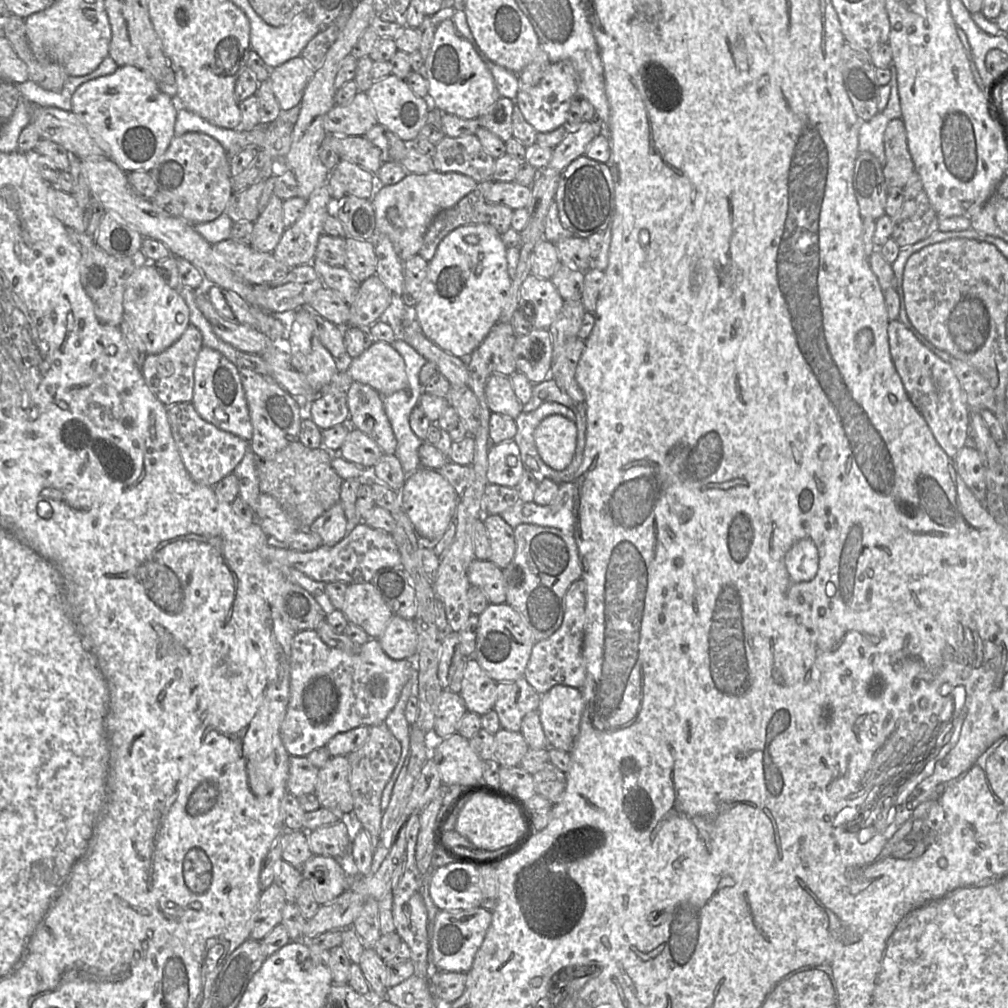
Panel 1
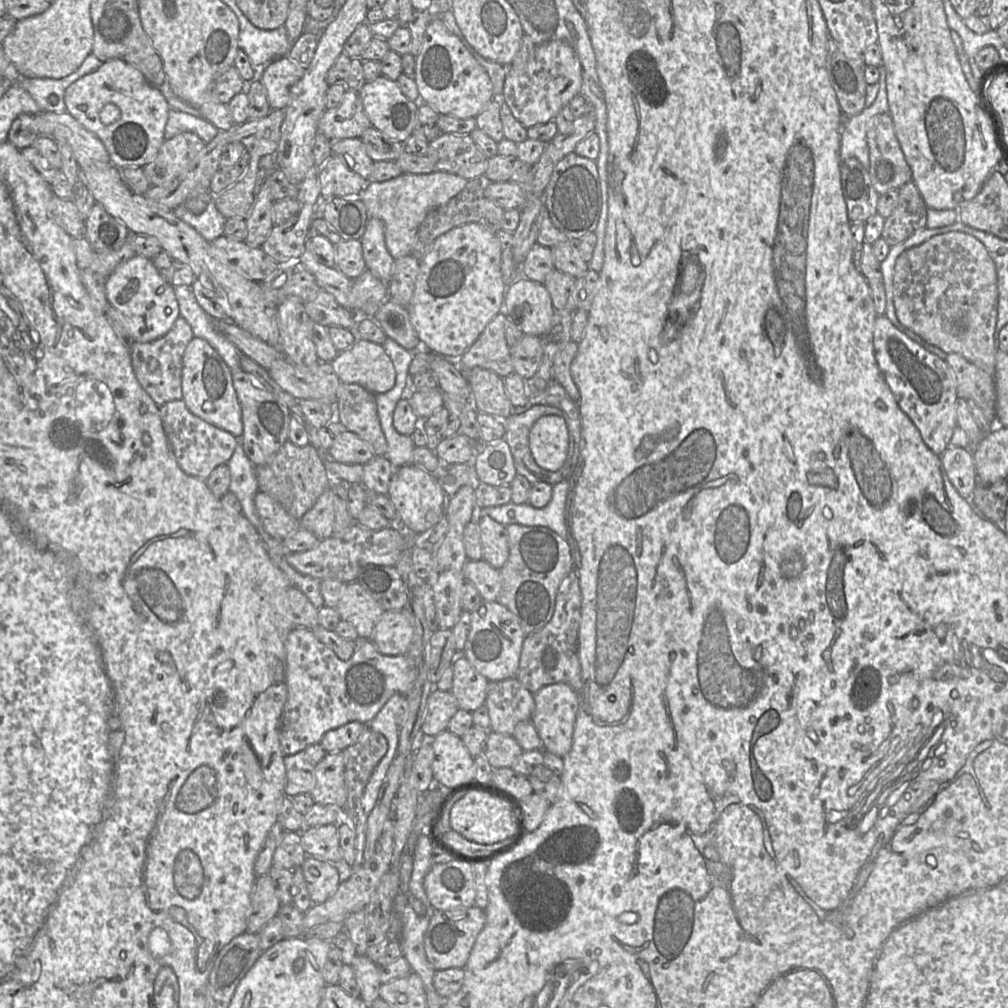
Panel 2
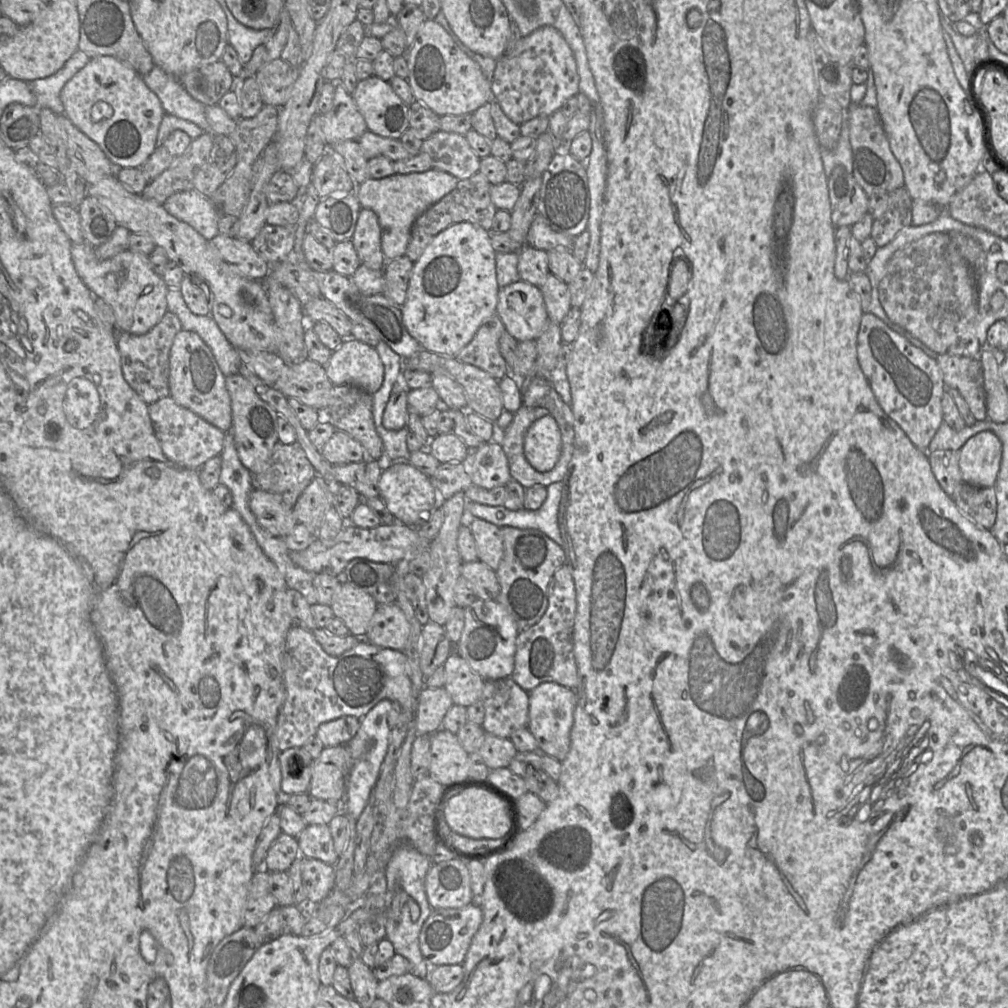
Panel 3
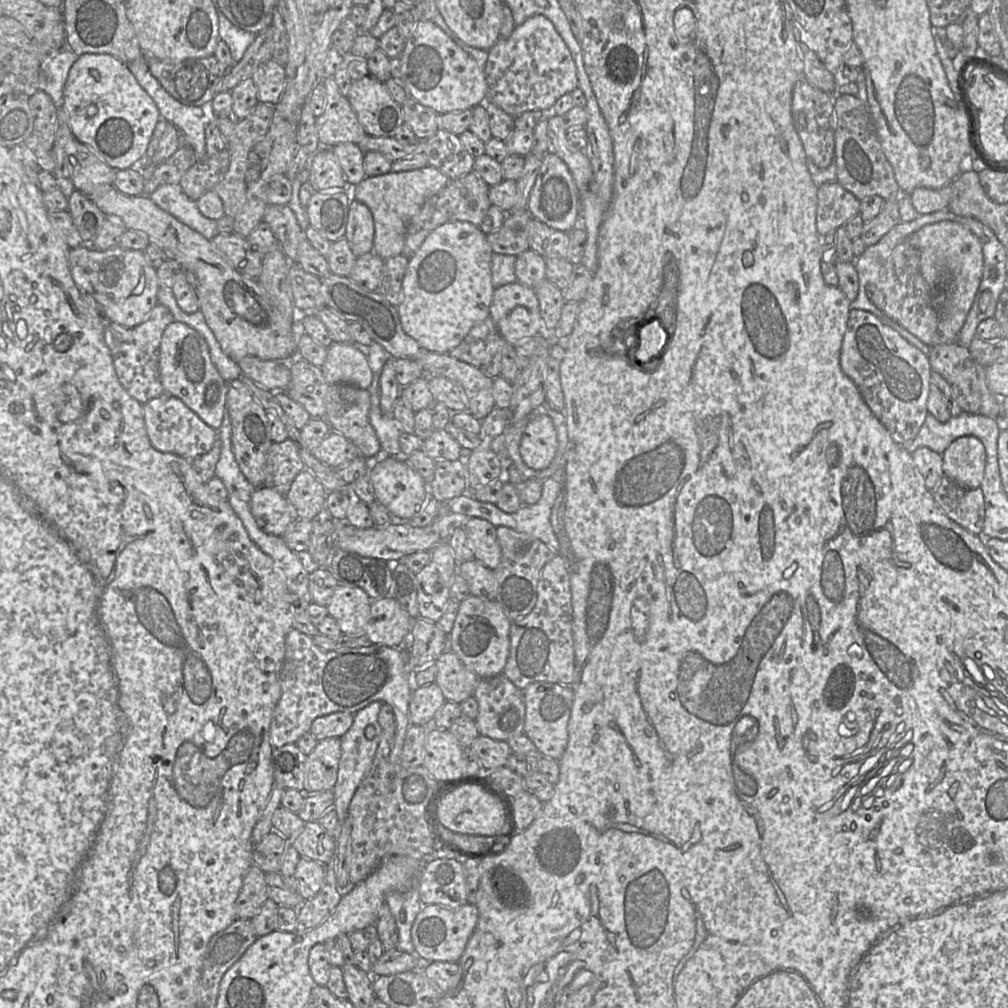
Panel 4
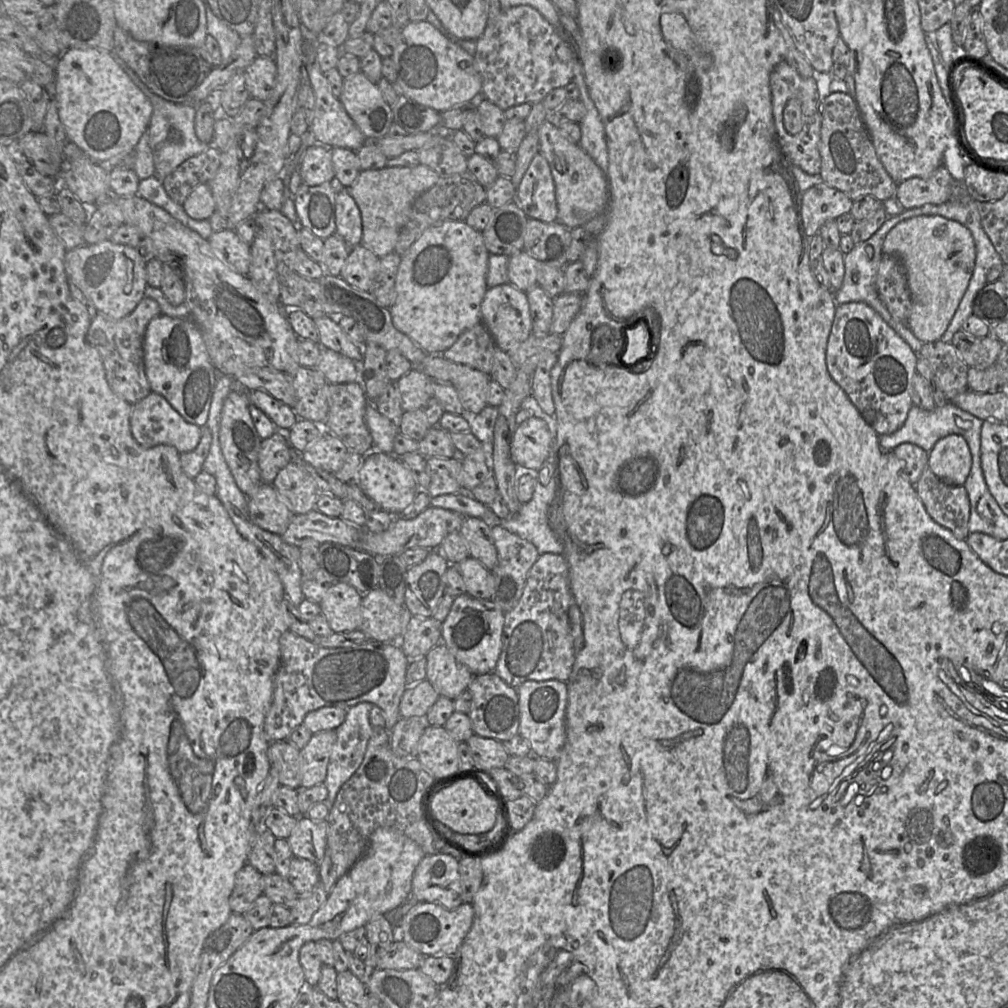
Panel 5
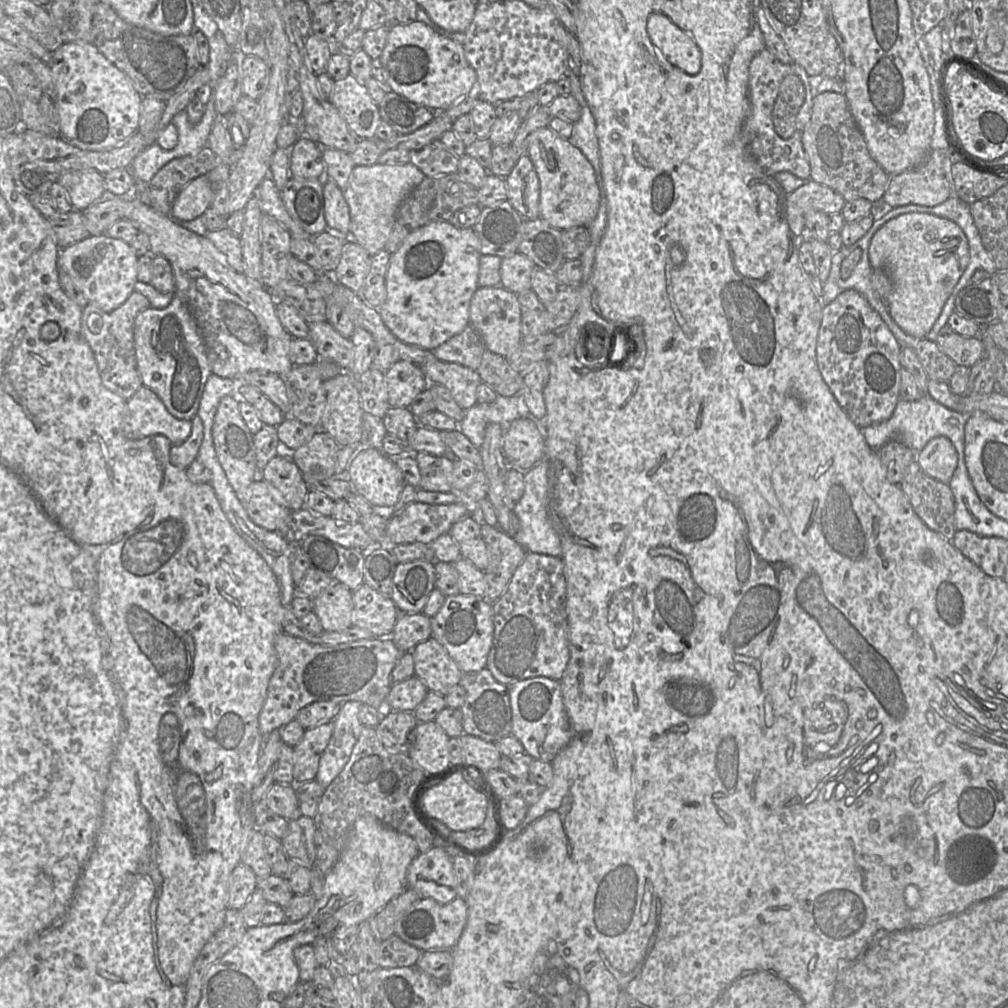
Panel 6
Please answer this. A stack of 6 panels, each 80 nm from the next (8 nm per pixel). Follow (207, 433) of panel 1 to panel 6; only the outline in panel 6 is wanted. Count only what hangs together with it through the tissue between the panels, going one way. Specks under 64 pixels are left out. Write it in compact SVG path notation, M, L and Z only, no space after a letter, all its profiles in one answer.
M142 386L127 402L122 430L130 440L163 435L173 445L182 444L191 433L191 421L172 416L161 399Z

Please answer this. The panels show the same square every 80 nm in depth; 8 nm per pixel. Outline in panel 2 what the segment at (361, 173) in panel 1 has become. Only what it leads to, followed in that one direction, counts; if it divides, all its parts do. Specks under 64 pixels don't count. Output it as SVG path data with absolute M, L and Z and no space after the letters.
M332 155L318 170L321 196L325 200L359 195L371 182L350 170L336 155Z

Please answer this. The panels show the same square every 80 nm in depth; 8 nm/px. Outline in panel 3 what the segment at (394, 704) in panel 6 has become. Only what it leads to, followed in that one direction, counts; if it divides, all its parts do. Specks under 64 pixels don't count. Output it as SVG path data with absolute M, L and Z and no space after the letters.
M424 687L416 699L414 728L418 734L431 735L442 728L443 719L453 705L444 687Z

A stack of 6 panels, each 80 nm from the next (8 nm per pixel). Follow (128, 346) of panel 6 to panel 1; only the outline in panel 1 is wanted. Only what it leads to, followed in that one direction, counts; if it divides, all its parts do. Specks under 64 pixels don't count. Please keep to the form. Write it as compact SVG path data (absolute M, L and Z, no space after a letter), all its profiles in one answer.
M190 324L169 348L159 354L148 354L145 357L141 366L143 378L155 397L167 408L180 402L192 401L195 362L203 346L200 331Z

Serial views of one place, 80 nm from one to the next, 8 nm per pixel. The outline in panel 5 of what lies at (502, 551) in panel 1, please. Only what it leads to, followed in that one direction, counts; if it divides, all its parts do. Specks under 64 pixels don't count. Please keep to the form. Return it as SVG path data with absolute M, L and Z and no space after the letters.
M466 517L459 533L467 544L470 557L478 560L491 571L498 560L491 527L480 518Z

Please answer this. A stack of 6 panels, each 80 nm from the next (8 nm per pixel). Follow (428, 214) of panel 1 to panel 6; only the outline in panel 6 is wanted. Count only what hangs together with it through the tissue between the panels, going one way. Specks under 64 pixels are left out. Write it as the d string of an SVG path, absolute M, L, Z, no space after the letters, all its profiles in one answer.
M378 162L371 166L355 166L349 184L343 191L350 210L350 238L360 244L372 257L384 251L401 203L425 178L423 172L411 163Z

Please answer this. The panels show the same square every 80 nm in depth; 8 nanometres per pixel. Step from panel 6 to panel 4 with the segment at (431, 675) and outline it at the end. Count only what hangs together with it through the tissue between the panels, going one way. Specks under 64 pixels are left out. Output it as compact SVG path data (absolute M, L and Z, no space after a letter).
M450 649L442 652L434 662L435 682L447 701L461 703L472 697L480 678L465 667Z

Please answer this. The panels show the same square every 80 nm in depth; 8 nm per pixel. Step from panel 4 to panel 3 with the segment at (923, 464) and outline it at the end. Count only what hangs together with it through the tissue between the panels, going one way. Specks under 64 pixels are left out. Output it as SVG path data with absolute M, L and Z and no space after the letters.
M937 450L927 455L933 475L959 511L980 528L990 530L997 516L995 487L980 489L965 484L957 450Z

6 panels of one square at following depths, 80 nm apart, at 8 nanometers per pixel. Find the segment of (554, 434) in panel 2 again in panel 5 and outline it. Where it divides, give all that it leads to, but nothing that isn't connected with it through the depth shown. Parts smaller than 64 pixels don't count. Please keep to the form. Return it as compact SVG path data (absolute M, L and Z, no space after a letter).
M531 417L517 425L509 446L516 465L539 470L553 451L553 438L544 420Z

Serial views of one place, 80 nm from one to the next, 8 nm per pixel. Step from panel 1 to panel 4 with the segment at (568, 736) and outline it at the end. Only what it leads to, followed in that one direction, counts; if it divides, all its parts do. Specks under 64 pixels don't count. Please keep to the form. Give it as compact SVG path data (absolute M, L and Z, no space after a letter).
M534 682L522 692L525 701L524 734L534 743L539 755L559 761L568 743L568 723L574 701L573 687L551 682Z

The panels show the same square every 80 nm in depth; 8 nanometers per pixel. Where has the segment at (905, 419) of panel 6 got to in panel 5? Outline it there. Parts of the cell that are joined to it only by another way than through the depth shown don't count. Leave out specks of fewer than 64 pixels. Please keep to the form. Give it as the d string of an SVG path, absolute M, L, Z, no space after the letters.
M947 402L935 407L933 410L924 410L913 405L904 423L889 433L879 434L880 447L885 451L891 451L900 444L913 444L924 449L926 452L934 447L936 442L949 435L962 436L967 442L972 457L980 456L980 434L983 420L965 412L953 404Z

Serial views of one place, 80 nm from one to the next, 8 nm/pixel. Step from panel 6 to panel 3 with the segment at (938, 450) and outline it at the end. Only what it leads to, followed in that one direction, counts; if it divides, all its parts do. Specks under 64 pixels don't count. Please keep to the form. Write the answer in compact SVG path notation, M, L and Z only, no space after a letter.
M992 432L970 437L959 450L959 468L965 484L976 488L995 486L1002 458L1002 444Z

